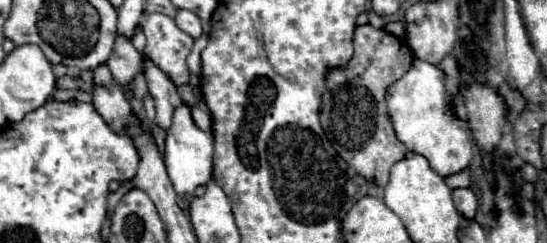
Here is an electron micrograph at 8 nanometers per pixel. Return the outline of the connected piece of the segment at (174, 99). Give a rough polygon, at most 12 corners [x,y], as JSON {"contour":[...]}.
{"contour":[[151,58],[141,66],[157,108],[155,124],[167,130],[181,104],[177,88]]}

